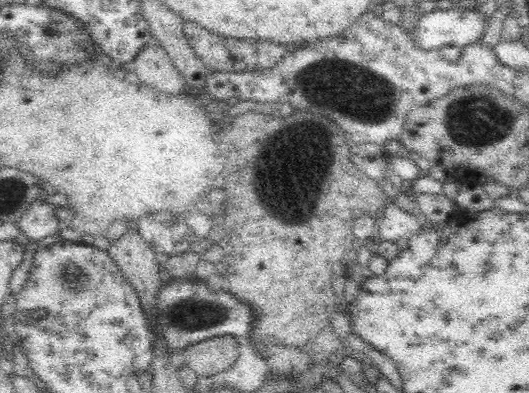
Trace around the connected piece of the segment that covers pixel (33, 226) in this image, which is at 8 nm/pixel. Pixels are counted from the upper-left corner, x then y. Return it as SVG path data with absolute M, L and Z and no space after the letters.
M42 197L29 203L26 213L16 221L16 224L29 241L39 240L57 233L62 227L62 221L58 220L56 211L58 206L44 202Z

